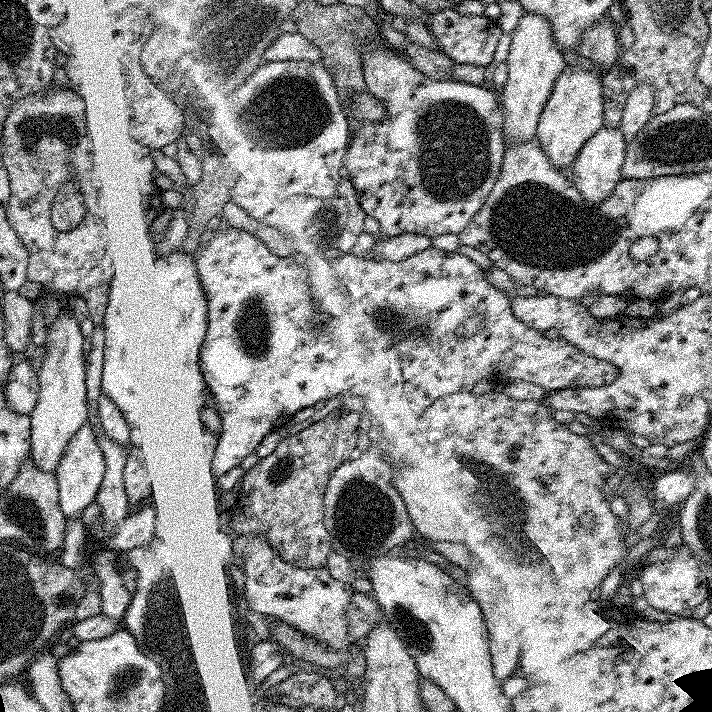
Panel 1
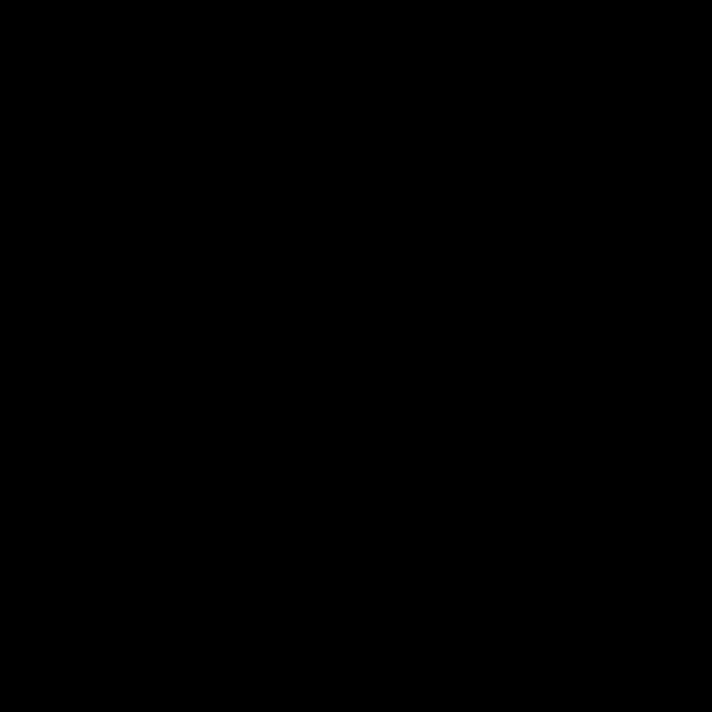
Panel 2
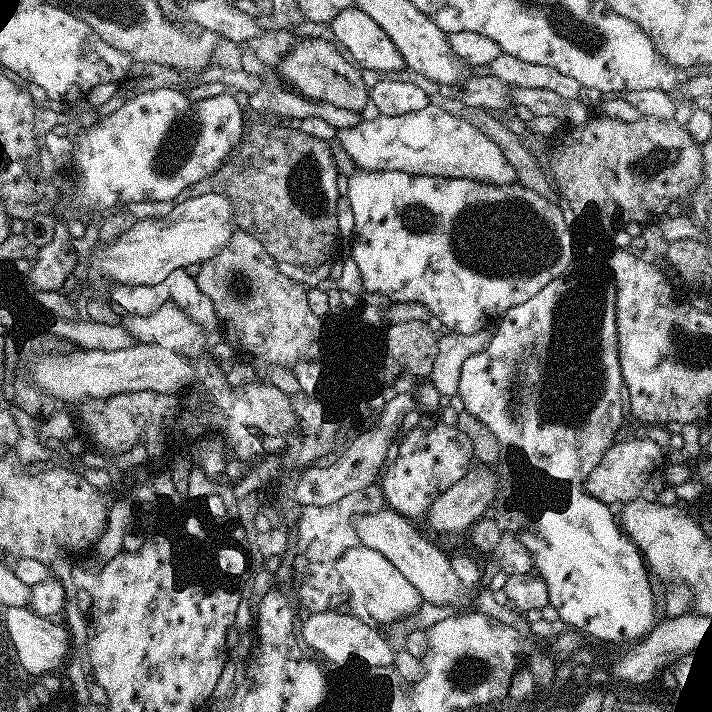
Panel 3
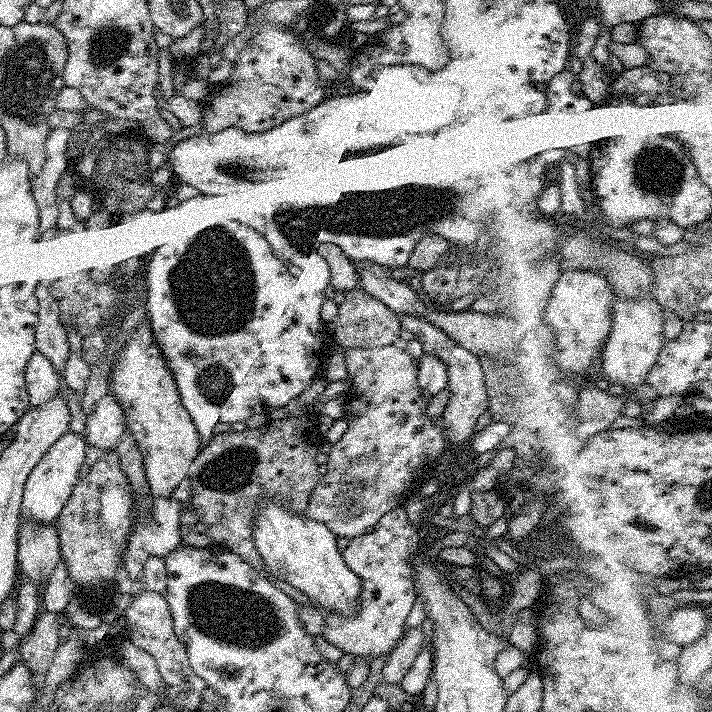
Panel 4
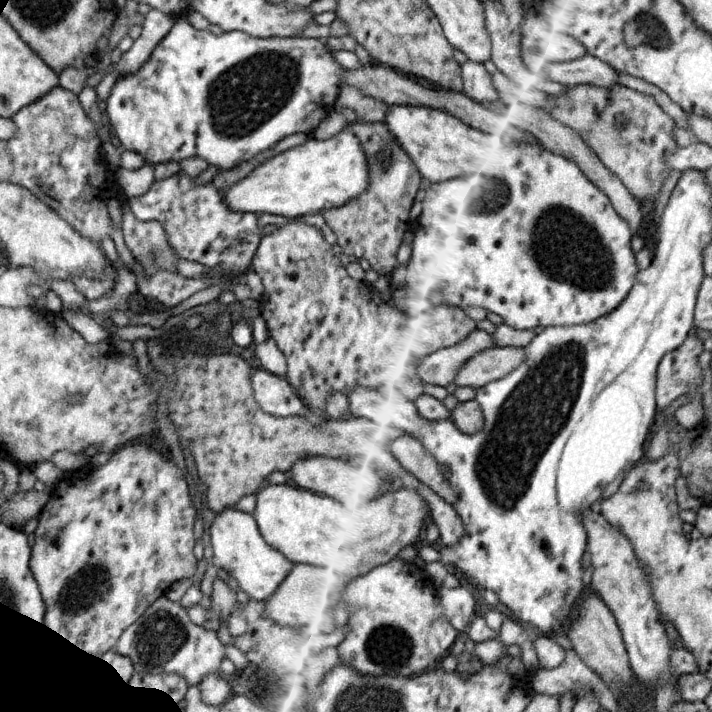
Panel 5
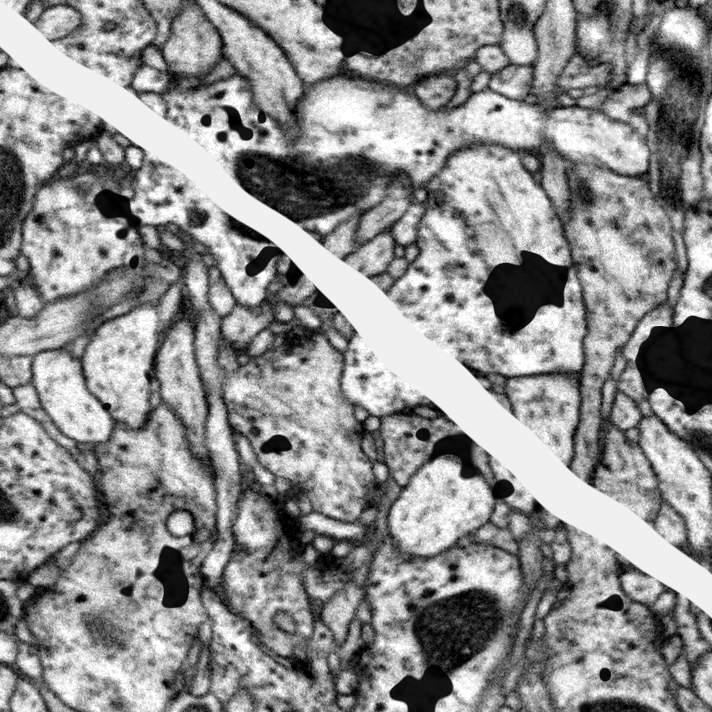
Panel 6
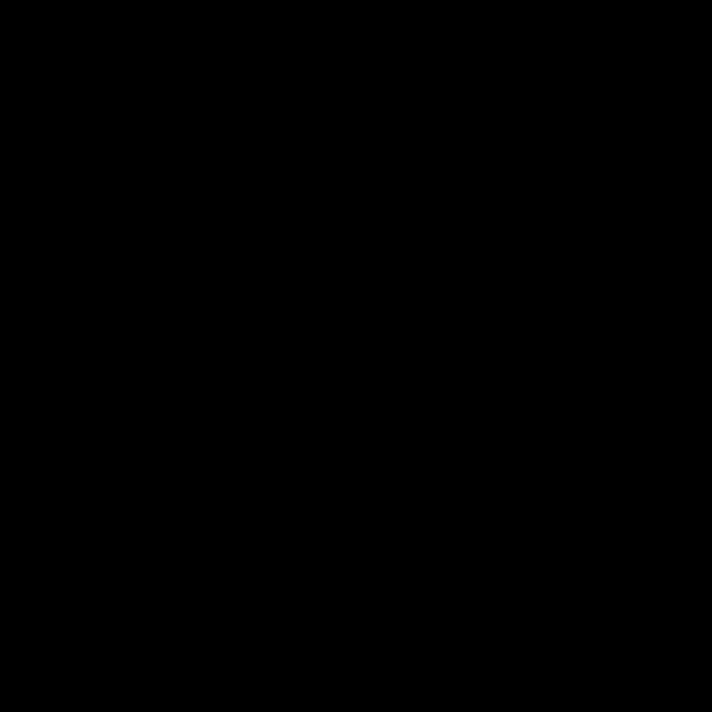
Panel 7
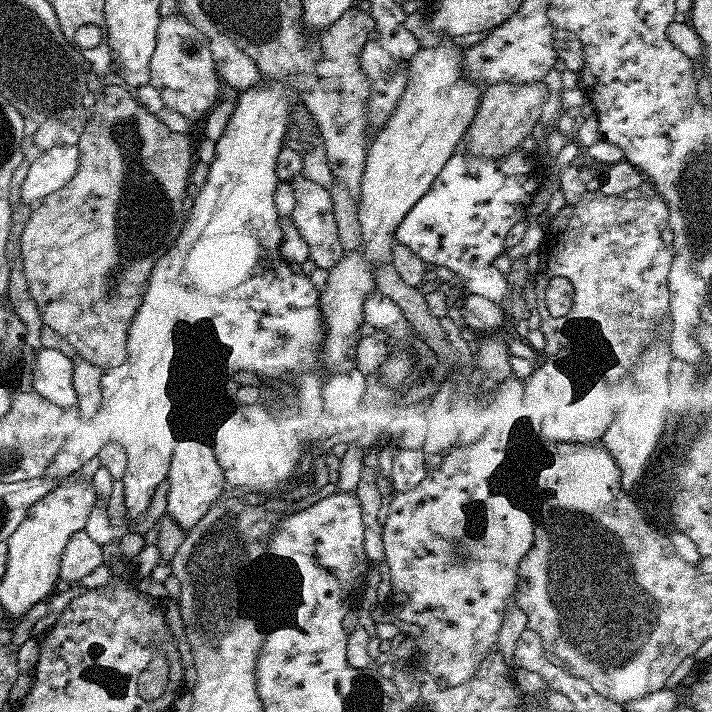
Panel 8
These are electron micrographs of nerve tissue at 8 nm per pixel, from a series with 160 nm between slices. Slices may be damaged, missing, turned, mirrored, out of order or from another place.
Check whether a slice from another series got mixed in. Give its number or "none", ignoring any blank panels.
none

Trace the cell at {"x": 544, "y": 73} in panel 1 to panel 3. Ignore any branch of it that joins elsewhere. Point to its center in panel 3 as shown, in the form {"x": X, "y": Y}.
{"x": 427, "y": 569}

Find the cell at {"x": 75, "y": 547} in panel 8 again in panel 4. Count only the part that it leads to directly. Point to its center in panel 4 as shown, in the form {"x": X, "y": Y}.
{"x": 39, "y": 550}

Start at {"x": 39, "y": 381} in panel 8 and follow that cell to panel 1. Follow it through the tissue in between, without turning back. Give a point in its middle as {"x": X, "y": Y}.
{"x": 22, "y": 393}

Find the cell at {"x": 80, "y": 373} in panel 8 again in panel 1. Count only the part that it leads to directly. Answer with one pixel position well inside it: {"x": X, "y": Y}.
{"x": 18, "y": 311}

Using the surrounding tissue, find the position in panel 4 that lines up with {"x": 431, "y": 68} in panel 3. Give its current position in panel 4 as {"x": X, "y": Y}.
{"x": 65, "y": 395}

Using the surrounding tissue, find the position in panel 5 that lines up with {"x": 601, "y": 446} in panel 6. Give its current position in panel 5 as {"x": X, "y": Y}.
{"x": 424, "y": 74}

